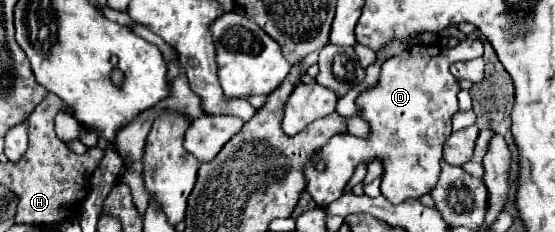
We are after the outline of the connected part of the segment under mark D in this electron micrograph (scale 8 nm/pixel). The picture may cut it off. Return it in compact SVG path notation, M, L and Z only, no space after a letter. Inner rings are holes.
M465 39L461 41L457 47L441 47L441 45L419 45L417 53L413 49L405 51L399 57L391 57L381 65L381 75L377 85L365 89L357 99L357 107L361 111L361 117L369 123L369 135L363 137L355 137L351 133L339 133L333 135L313 157L311 161L305 165L305 181L307 187L305 191L315 199L315 203L319 207L327 207L331 201L335 201L337 197L341 197L339 193L343 193L347 181L351 179L353 171L357 165L361 163L371 163L373 159L381 159L383 163L383 179L381 179L381 193L391 201L391 203L401 203L409 197L419 199L421 195L429 193L437 179L439 179L439 163L441 163L441 149L443 143L447 139L447 135L451 133L451 115L457 113L457 93L459 83L457 79L449 73L451 63L455 61L469 61L475 57L483 55L483 43L479 39ZM325 161L325 171L319 173L317 171L317 163Z

